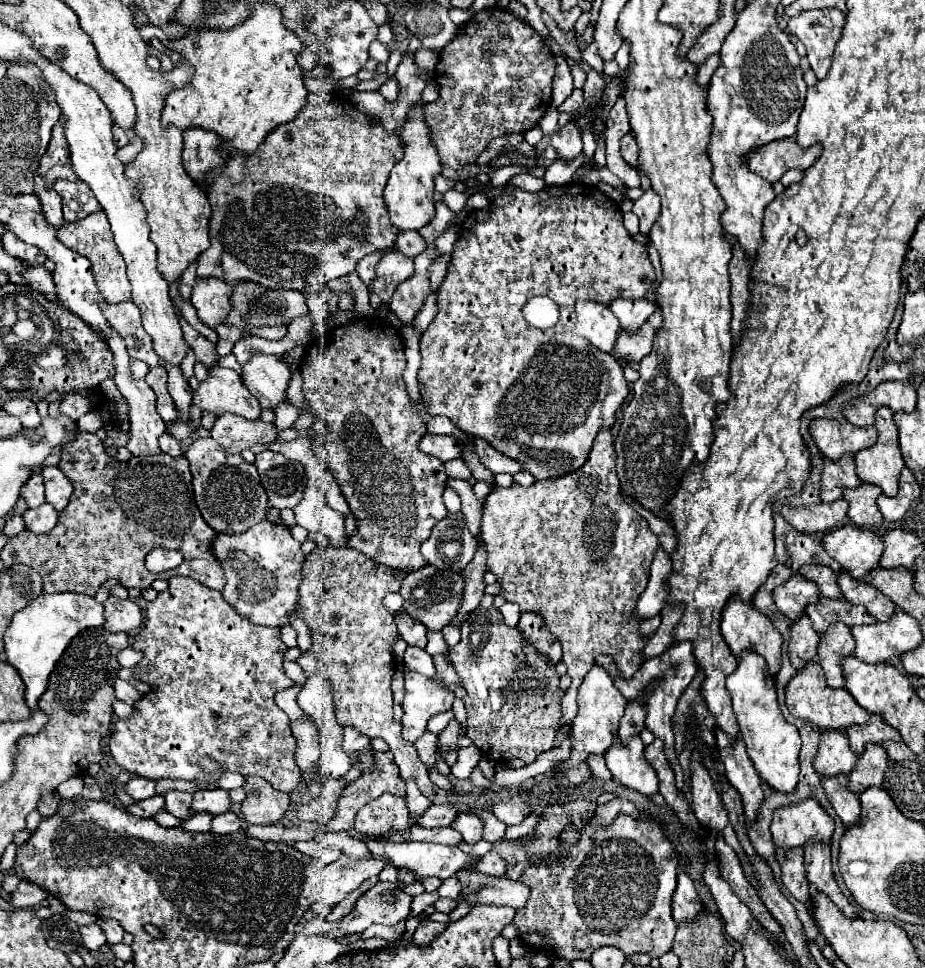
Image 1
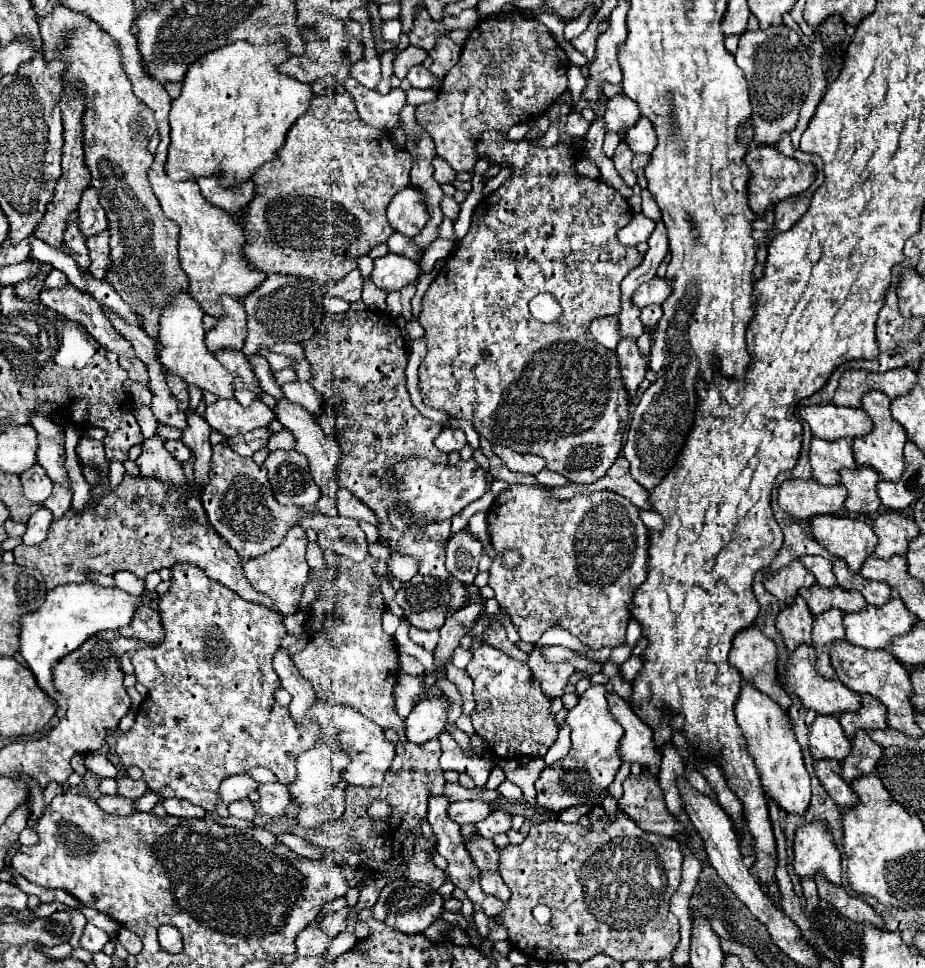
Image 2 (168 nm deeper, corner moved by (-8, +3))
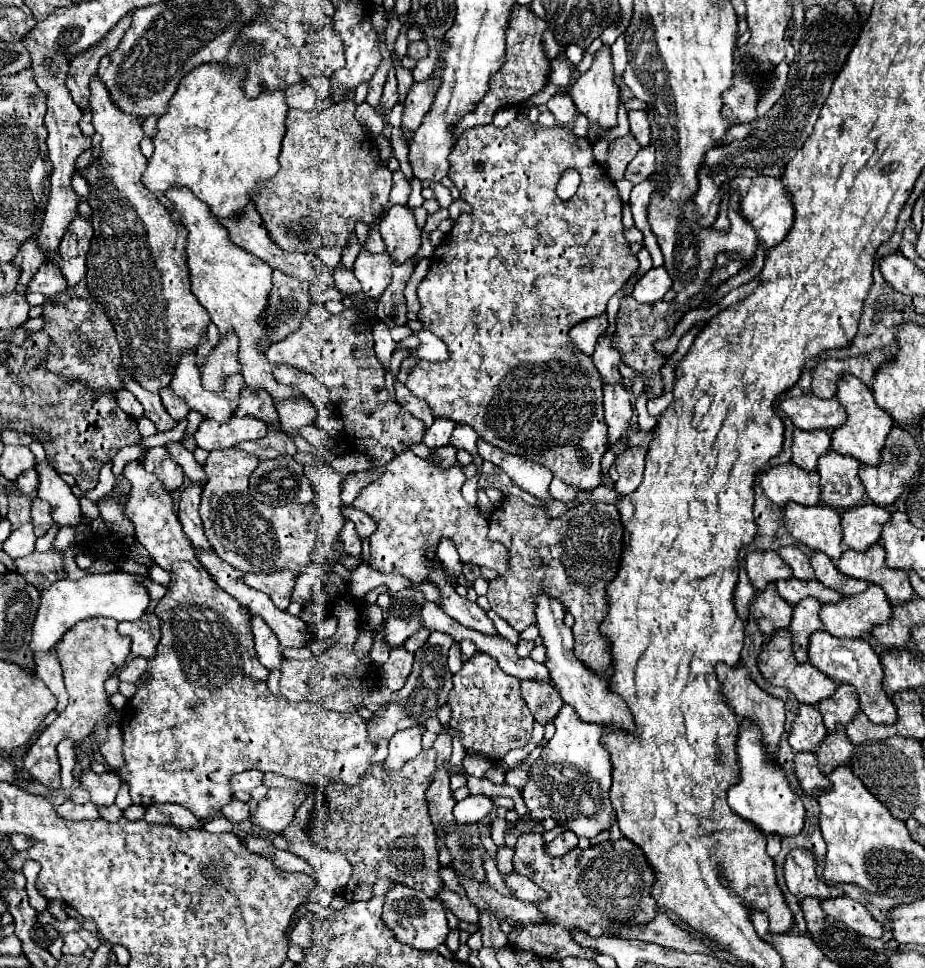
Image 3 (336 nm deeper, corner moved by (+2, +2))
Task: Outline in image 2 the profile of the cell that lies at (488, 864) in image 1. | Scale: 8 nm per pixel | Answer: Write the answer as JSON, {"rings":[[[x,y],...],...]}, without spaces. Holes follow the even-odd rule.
{"rings":[[[483,870],[481,872],[481,888],[491,894],[491,896],[497,896],[499,900],[507,902],[509,900],[509,890],[507,890],[507,884],[501,880],[501,876],[493,870]]]}

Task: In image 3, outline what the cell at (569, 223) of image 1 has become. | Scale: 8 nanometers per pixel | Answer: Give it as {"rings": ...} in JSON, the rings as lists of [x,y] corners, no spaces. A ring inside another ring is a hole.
{"rings":[[[517,115],[505,129],[499,129],[491,123],[463,131],[455,149],[449,155],[449,161],[451,161],[449,177],[457,185],[461,199],[465,203],[469,203],[471,211],[463,211],[459,215],[457,223],[453,225],[453,229],[445,235],[443,243],[439,247],[435,247],[433,257],[431,257],[431,265],[429,265],[429,273],[421,281],[421,285],[417,287],[417,297],[421,303],[417,317],[425,329],[435,333],[447,345],[449,359],[439,361],[439,363],[429,363],[429,361],[417,363],[409,373],[407,389],[415,397],[425,399],[431,405],[431,411],[435,417],[447,417],[447,419],[453,419],[455,423],[471,425],[483,441],[503,449],[505,453],[519,455],[523,459],[535,461],[535,463],[551,469],[551,473],[567,485],[573,485],[577,489],[595,489],[597,485],[601,485],[601,457],[607,451],[603,403],[601,403],[601,399],[603,399],[601,375],[595,369],[593,359],[581,355],[581,351],[577,351],[571,341],[565,341],[565,337],[567,337],[569,329],[573,325],[577,325],[579,321],[601,315],[607,309],[607,301],[639,269],[639,261],[629,251],[629,243],[623,237],[623,223],[621,223],[621,205],[623,203],[621,203],[621,197],[617,193],[617,187],[607,177],[605,169],[595,161],[593,143],[589,139],[579,139],[567,127],[561,127],[561,125],[555,125],[555,127],[541,127],[539,125],[537,127],[523,115]],[[567,169],[579,171],[581,185],[569,201],[561,201],[555,195],[555,185],[557,185],[559,177],[563,175],[563,171],[567,171]]]}

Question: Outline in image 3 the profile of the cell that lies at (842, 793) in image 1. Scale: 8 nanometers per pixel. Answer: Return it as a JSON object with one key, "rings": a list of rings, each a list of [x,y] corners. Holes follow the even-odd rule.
{"rings":[[[803,751],[803,753],[795,753],[793,757],[793,765],[795,765],[795,775],[799,779],[799,785],[805,793],[817,795],[823,789],[829,789],[831,783],[829,779],[819,771],[817,767],[817,757],[811,751]]]}

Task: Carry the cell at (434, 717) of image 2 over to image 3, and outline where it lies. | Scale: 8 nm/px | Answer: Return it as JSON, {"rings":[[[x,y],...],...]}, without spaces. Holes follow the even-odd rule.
{"rings":[[[413,727],[413,729],[403,729],[403,731],[395,733],[393,739],[389,741],[389,755],[381,763],[381,767],[387,771],[401,769],[409,759],[417,757],[421,753],[423,731],[425,731],[423,727]]]}

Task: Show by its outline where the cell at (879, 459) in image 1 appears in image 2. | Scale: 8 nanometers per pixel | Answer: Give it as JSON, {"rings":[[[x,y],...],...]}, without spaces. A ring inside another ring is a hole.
{"rings":[[[869,392],[863,396],[863,410],[873,418],[873,432],[863,436],[863,438],[857,438],[853,442],[853,456],[855,456],[855,462],[859,466],[869,466],[873,470],[877,470],[881,474],[883,480],[889,480],[889,482],[895,482],[903,470],[905,470],[905,456],[903,456],[903,448],[905,448],[905,442],[907,442],[907,436],[905,436],[905,430],[893,420],[891,416],[891,400],[889,396],[885,396],[883,392]]]}

